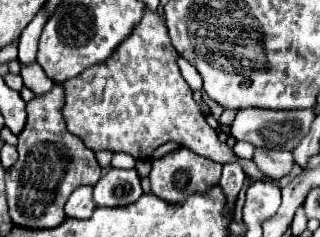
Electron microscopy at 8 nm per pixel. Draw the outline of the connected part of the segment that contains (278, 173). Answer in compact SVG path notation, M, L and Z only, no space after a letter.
M256 148L254 162L256 162L256 166L268 178L280 180L280 178L284 178L284 176L290 174L290 170L294 166L294 156L292 156L292 152L274 152L274 150Z

